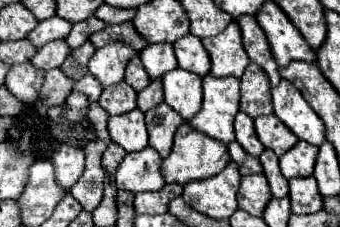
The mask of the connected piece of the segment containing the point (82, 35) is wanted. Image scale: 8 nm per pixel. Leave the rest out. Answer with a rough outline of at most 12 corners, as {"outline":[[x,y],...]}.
{"outline":[[96,16],[72,26],[66,42],[80,48],[94,32],[106,24]]}

